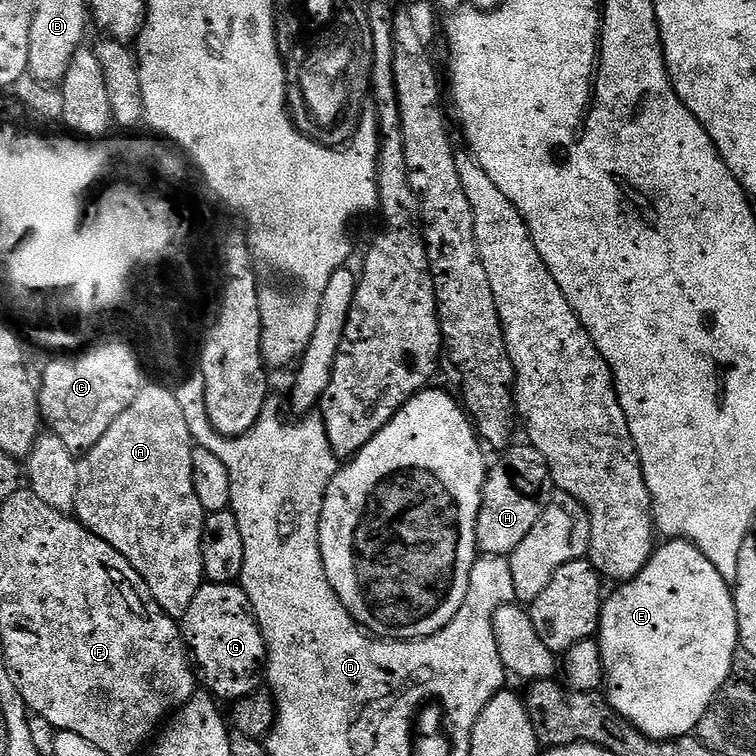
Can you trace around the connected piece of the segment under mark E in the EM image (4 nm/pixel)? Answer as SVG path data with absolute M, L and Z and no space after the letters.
M675 538L664 542L657 547L648 559L648 565L641 570L632 580L625 580L619 585L620 588L612 597L603 601L600 610L600 626L598 629L598 643L600 645L600 663L604 665L603 687L610 706L626 722L633 724L642 734L649 736L652 740L674 740L677 736L686 736L695 733L702 714L706 714L708 707L716 701L716 696L728 680L732 672L732 659L735 658L740 644L740 631L738 630L738 618L736 617L736 598L729 581L718 574L716 567L696 549L696 545L686 540Z

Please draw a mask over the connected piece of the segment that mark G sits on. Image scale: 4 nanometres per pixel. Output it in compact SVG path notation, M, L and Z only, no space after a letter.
M239 583L235 584L201 584L198 594L194 594L194 602L190 602L190 610L186 610L182 621L182 635L191 663L194 665L194 675L201 685L204 684L209 693L217 701L235 702L251 692L257 691L262 680L262 665L266 660L264 639L256 616L248 604L248 596Z

